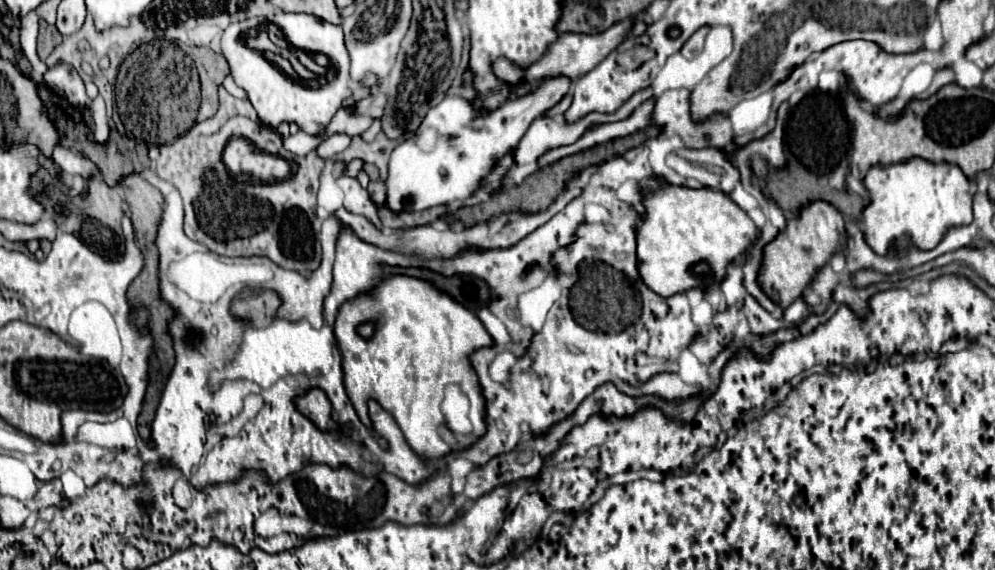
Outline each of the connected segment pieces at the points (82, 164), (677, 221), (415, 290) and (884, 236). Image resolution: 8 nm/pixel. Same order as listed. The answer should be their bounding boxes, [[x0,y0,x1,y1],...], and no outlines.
[[54,147,98,179],[636,177,758,297],[334,277,492,457],[860,157,972,255]]

